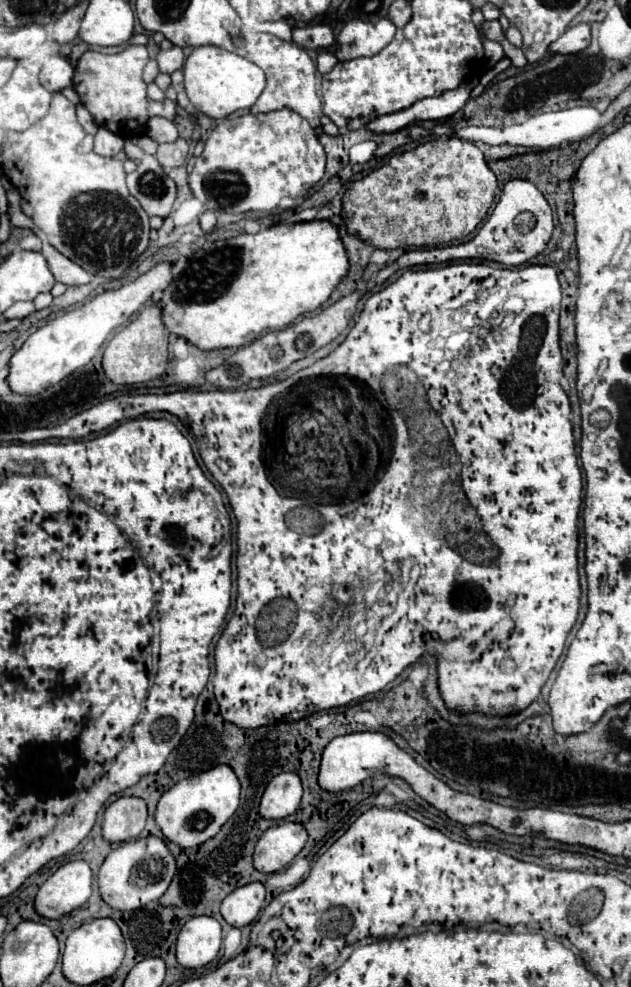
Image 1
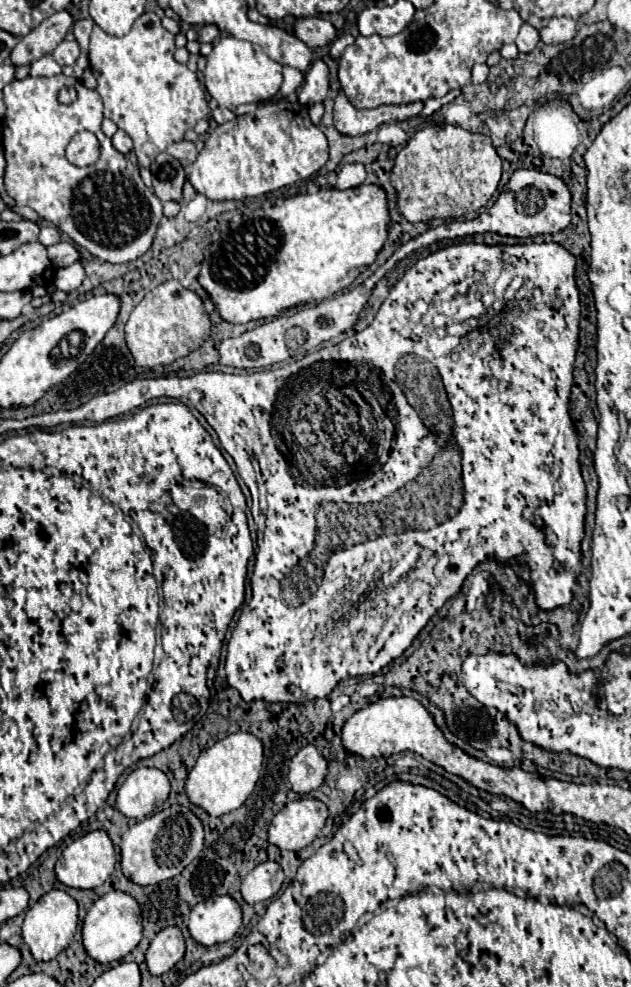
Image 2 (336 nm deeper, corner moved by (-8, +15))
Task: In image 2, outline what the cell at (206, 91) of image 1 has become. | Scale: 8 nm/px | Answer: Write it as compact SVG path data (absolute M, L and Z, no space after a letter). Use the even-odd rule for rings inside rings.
M226 35L214 41L214 49L208 55L204 71L204 85L210 97L214 97L220 107L234 111L238 105L266 101L274 97L282 85L282 65L272 61L262 47Z

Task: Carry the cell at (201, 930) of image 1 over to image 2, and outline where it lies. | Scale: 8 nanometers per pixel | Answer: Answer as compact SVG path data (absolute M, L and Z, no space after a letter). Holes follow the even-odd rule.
M230 895L198 903L188 917L188 931L200 945L230 941L242 925L242 909Z

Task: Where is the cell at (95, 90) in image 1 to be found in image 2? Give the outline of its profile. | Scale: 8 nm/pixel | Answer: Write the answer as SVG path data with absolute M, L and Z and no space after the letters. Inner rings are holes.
M154 11L140 15L134 21L132 31L124 37L112 37L104 33L100 27L94 27L90 35L90 67L98 81L96 91L104 101L104 117L112 119L120 129L124 129L132 137L138 163L140 167L146 169L150 167L150 163L156 159L160 151L166 151L170 143L182 141L186 129L196 125L196 121L210 117L210 107L208 107L204 87L198 81L194 71L190 71L186 65L178 63L172 57L174 51L176 51L174 35L162 27L160 17Z

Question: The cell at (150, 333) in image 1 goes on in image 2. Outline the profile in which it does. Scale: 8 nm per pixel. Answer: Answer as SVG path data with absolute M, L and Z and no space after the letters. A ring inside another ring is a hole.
M170 279L150 293L134 307L126 323L126 343L140 367L152 369L156 366L170 365L180 357L186 357L202 345L210 335L210 315L204 311L202 299L184 289L176 279Z

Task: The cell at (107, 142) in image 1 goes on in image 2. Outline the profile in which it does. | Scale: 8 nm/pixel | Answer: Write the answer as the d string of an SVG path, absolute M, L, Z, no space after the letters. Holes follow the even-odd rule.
M116 131L116 135L112 137L112 143L114 143L114 147L122 153L122 155L128 155L130 151L132 151L132 139L124 133L124 131Z

